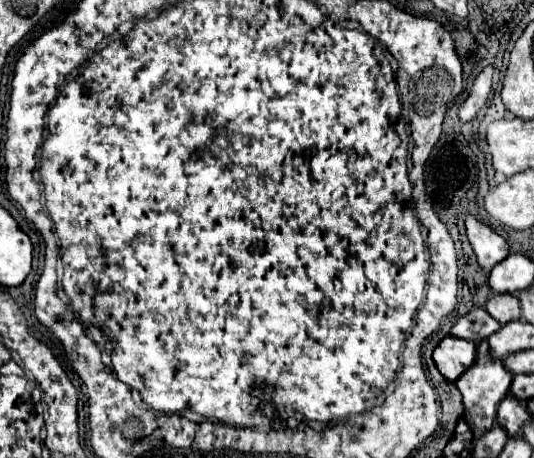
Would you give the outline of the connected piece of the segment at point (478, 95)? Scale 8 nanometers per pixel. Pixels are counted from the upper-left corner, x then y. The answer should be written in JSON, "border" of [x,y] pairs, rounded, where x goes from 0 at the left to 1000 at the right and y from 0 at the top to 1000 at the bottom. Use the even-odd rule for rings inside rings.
{"border":[[[914,142],[914,146],[891,168],[876,216],[865,225],[865,234],[861,234],[861,242],[858,242],[861,264],[884,264],[884,260],[891,255],[891,247],[910,229],[914,207],[918,207],[918,199],[921,199],[921,190],[918,190],[921,159],[925,159],[925,146]]]}

